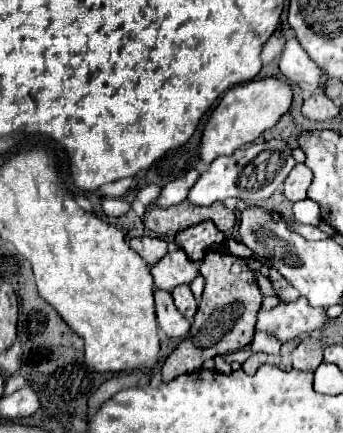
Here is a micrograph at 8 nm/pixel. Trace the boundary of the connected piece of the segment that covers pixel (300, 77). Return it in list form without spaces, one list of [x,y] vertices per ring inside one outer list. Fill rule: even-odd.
[[[297,40],[285,42],[279,70],[289,82],[299,84],[305,94],[321,92],[327,86],[325,72],[307,56],[307,52],[297,44]]]

